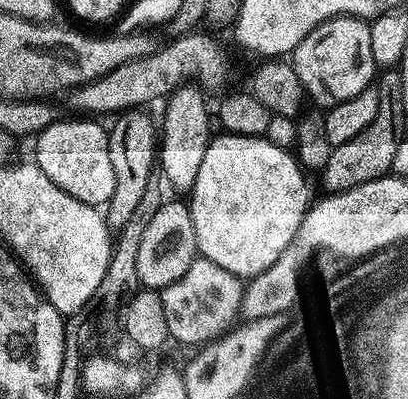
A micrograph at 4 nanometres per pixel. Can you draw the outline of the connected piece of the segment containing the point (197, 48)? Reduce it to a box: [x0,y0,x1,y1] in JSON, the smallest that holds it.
[66,31,227,115]

